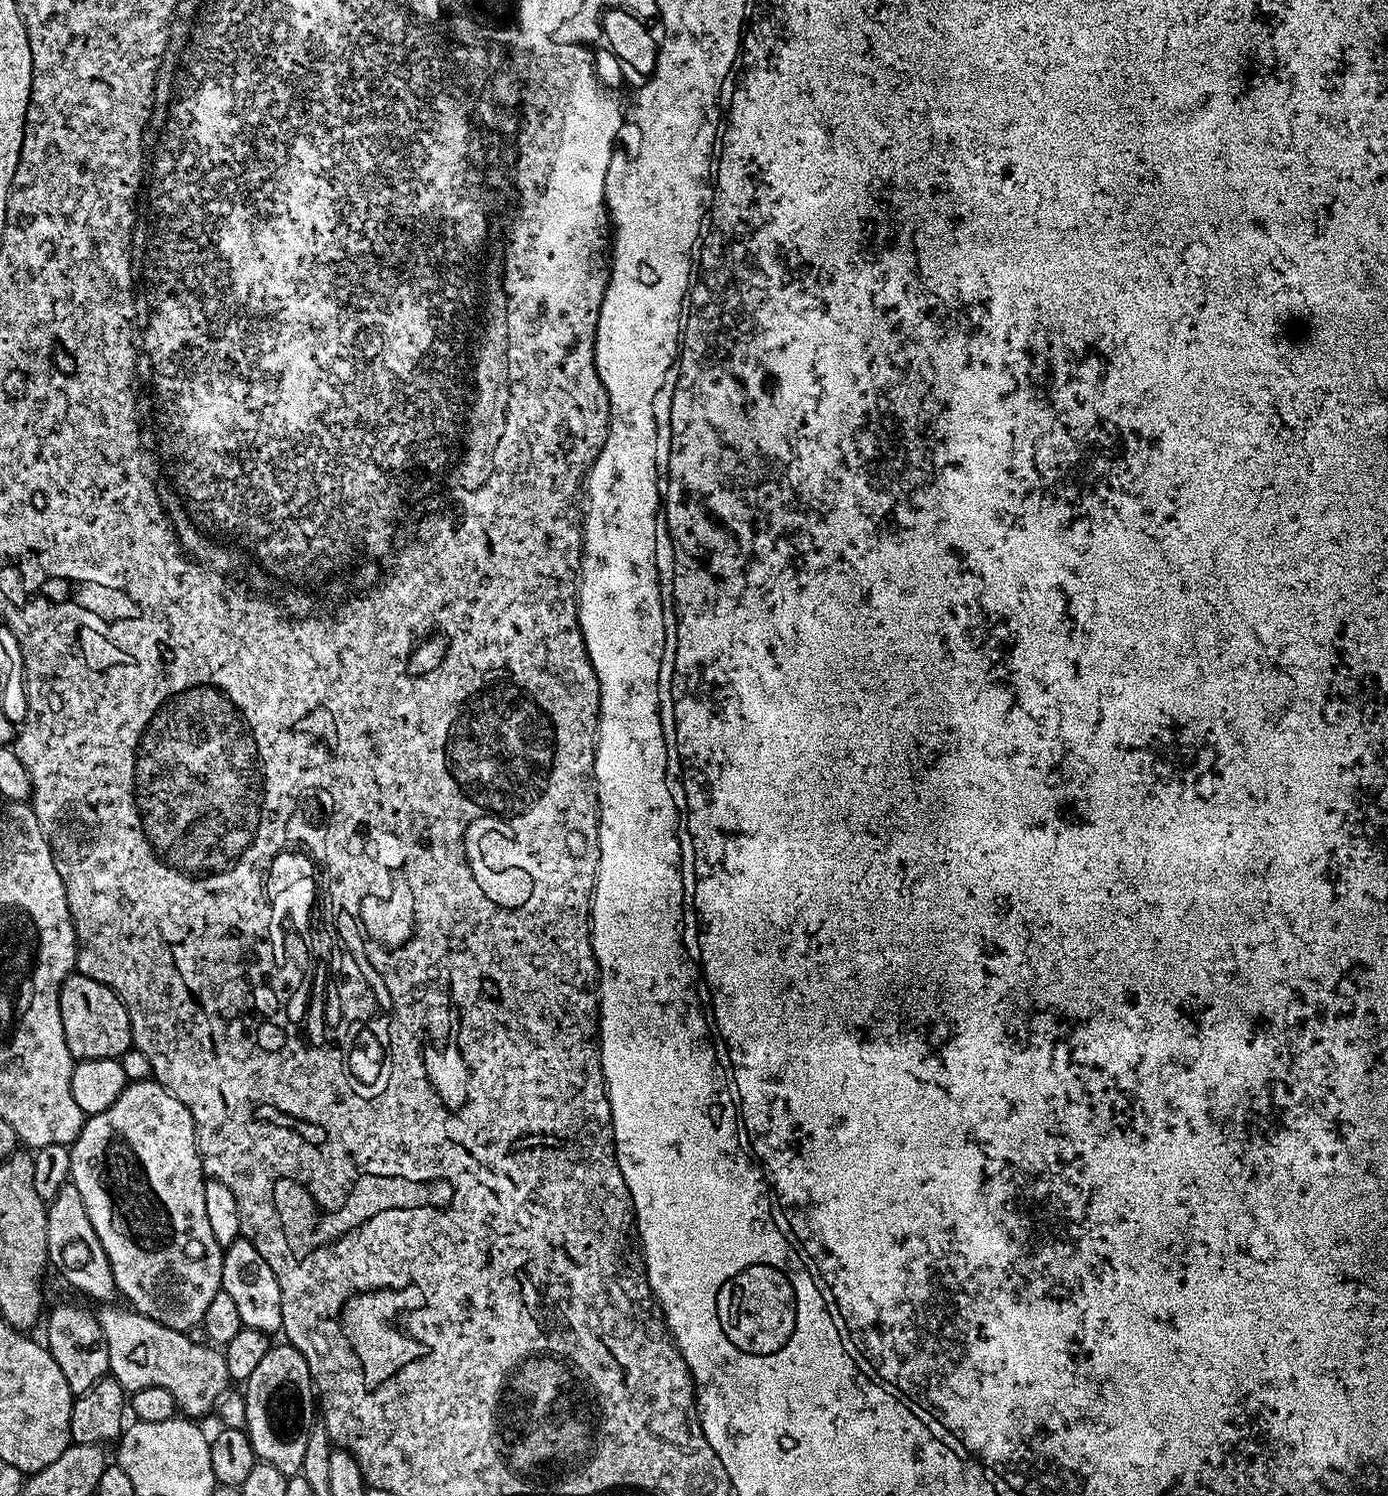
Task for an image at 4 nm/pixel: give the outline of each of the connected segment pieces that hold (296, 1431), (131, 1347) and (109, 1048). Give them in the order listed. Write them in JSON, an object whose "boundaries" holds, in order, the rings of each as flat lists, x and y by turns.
{"boundaries":[[[280,1342,280,1345,269,1347,266,1358,254,1369,254,1374,243,1385,244,1397,244,1428,248,1433,250,1442,254,1446,254,1454,263,1463,278,1466,286,1477,297,1475,303,1466,306,1442,309,1441,312,1424,318,1419,318,1400,314,1395,314,1385,310,1366,306,1358,294,1345]],[[116,1306,101,1307,104,1309,99,1309,98,1319,108,1347,110,1375,117,1382,125,1386,162,1386,162,1390,170,1390,170,1394,174,1394,177,1409,188,1418,200,1418,196,1416,204,1416,211,1408,213,1411,219,1405,220,1397,230,1388,226,1358,219,1347,193,1340,191,1335,178,1330,170,1330,146,1318,141,1312,129,1310,127,1307,112,1307]],[[79,974,67,976,60,988,60,1013,62,1034,66,1034,66,1046,73,1061,110,1058,119,1060,133,1047,130,1014,126,1006,116,997,116,992,94,978]]]}

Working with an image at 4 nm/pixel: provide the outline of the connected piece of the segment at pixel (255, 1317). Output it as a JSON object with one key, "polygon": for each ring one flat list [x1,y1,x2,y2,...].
{"polygon":[[241,1238,224,1248,220,1286,223,1292,230,1294,230,1298,234,1298,245,1328,253,1328,269,1334,281,1331,282,1302,278,1278,274,1278,274,1270,270,1270,266,1258,258,1254,258,1250,249,1240]]}

